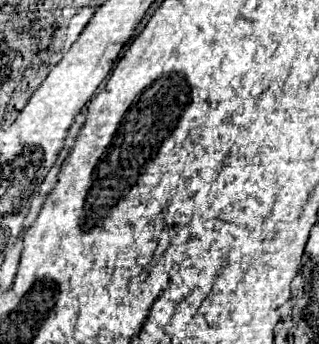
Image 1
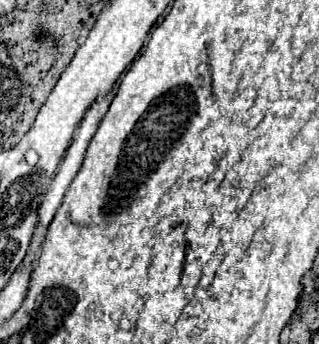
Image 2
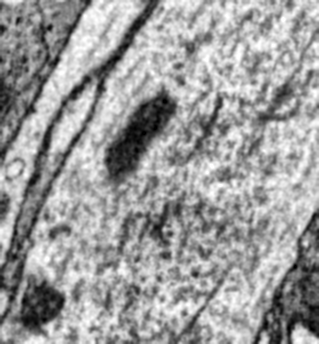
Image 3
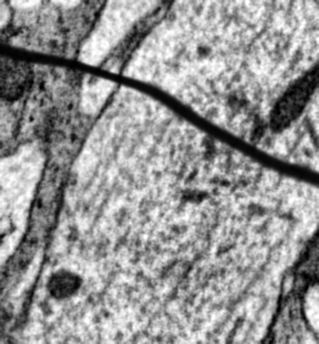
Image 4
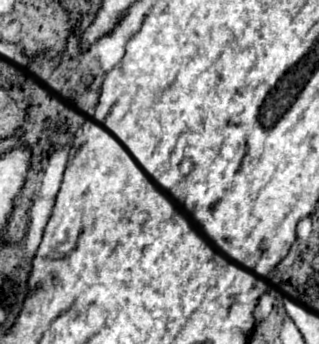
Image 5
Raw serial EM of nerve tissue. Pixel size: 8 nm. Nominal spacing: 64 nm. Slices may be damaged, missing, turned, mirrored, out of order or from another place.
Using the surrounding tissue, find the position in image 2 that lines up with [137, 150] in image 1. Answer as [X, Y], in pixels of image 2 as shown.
[143, 164]

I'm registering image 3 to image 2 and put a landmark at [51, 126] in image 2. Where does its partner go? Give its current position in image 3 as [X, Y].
[29, 131]

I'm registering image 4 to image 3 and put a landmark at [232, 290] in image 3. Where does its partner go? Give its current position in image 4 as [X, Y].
[250, 274]

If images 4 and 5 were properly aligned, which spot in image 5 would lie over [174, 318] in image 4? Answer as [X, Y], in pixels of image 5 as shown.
[163, 313]

